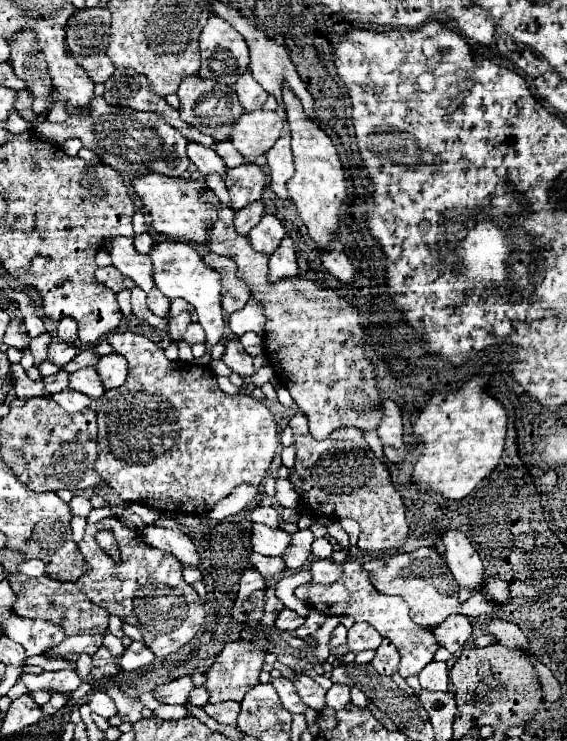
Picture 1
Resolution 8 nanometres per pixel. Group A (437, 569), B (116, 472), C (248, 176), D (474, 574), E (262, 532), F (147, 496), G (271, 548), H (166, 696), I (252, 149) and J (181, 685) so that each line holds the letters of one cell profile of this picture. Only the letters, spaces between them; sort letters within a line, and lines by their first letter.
A
B F
C
D
E G
H J
I

